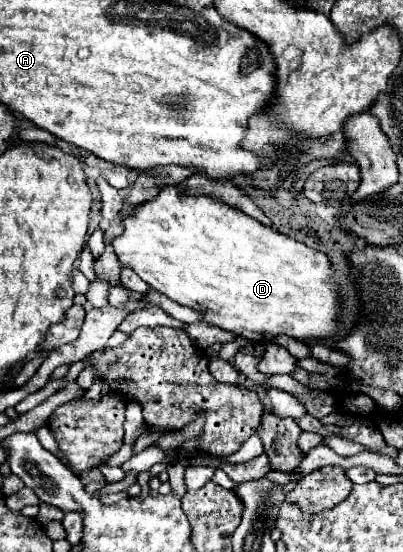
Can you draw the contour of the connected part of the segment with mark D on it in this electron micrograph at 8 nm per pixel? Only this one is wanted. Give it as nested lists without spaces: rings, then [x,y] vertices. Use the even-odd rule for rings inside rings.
[[[162,185],[154,199],[136,205],[134,211],[124,217],[122,227],[122,235],[112,239],[120,265],[132,267],[140,279],[172,301],[200,311],[204,323],[254,339],[262,335],[290,335],[296,339],[324,339],[334,335],[340,309],[328,257],[260,225],[224,201],[210,195],[184,195],[180,185]]]

